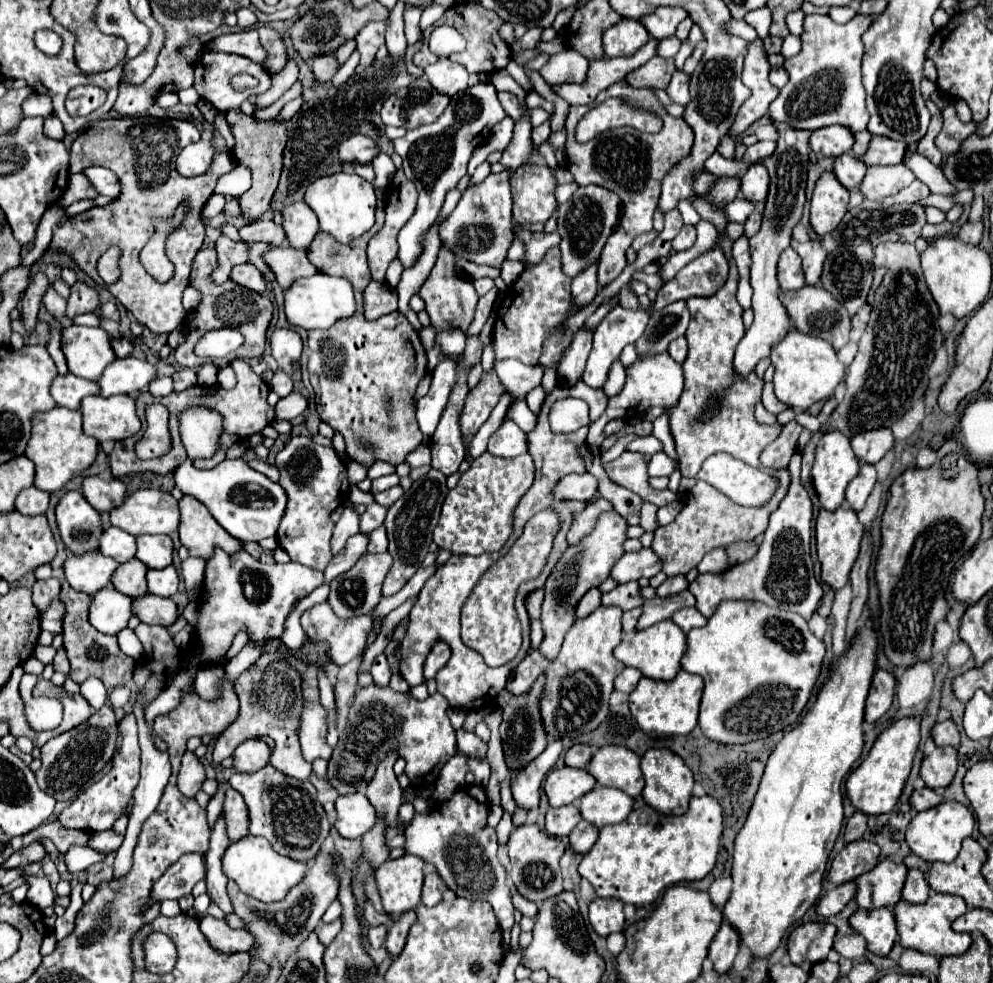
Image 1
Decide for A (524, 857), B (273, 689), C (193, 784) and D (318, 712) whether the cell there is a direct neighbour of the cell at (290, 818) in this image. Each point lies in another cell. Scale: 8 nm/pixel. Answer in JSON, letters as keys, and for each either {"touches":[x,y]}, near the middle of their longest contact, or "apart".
{"A":"apart","B":{"touches":[286,773]},"C":"apart","D":"apart"}

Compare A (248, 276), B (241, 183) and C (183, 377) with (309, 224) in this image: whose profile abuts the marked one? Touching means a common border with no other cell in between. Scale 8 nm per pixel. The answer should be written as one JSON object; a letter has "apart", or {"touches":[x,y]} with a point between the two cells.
{"A":"apart","B":"apart","C":"apart"}

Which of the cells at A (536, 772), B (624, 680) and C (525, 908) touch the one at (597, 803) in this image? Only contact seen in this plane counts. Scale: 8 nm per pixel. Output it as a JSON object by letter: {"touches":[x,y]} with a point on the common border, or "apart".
{"A":"apart","B":"apart","C":"apart"}

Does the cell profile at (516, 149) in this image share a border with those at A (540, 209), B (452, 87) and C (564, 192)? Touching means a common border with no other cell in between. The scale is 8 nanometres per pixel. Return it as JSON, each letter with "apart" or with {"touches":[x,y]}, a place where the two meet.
{"A":{"touches":[528,163]},"B":"apart","C":"apart"}

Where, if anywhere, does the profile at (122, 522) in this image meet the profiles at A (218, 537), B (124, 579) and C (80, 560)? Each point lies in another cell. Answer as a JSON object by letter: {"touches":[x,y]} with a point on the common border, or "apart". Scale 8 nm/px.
{"A":{"touches":[179,515]},"B":"apart","C":"apart"}

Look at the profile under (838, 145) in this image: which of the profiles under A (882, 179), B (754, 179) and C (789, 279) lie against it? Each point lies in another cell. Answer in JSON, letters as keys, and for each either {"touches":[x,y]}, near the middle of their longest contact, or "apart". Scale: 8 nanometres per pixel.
{"A":"apart","B":"apart","C":"apart"}

